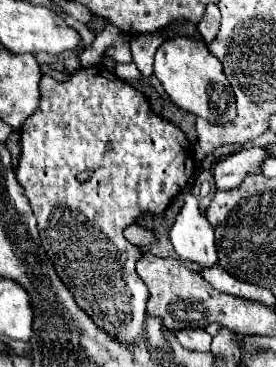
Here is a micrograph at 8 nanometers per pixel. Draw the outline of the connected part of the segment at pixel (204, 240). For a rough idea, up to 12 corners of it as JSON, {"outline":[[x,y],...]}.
{"outline":[[188,193],[170,231],[182,261],[218,263],[214,229]]}

